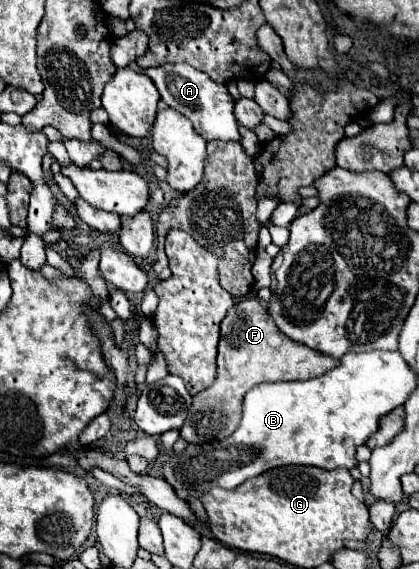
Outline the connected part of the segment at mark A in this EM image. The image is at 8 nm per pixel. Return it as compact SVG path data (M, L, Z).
M177 63L177 65L163 65L163 67L151 67L151 69L139 69L141 73L149 75L153 83L157 85L157 91L161 99L187 119L191 119L193 129L205 139L205 141L241 141L239 125L233 115L233 97L229 95L225 85L219 85L207 77L207 73L193 69L191 65Z

